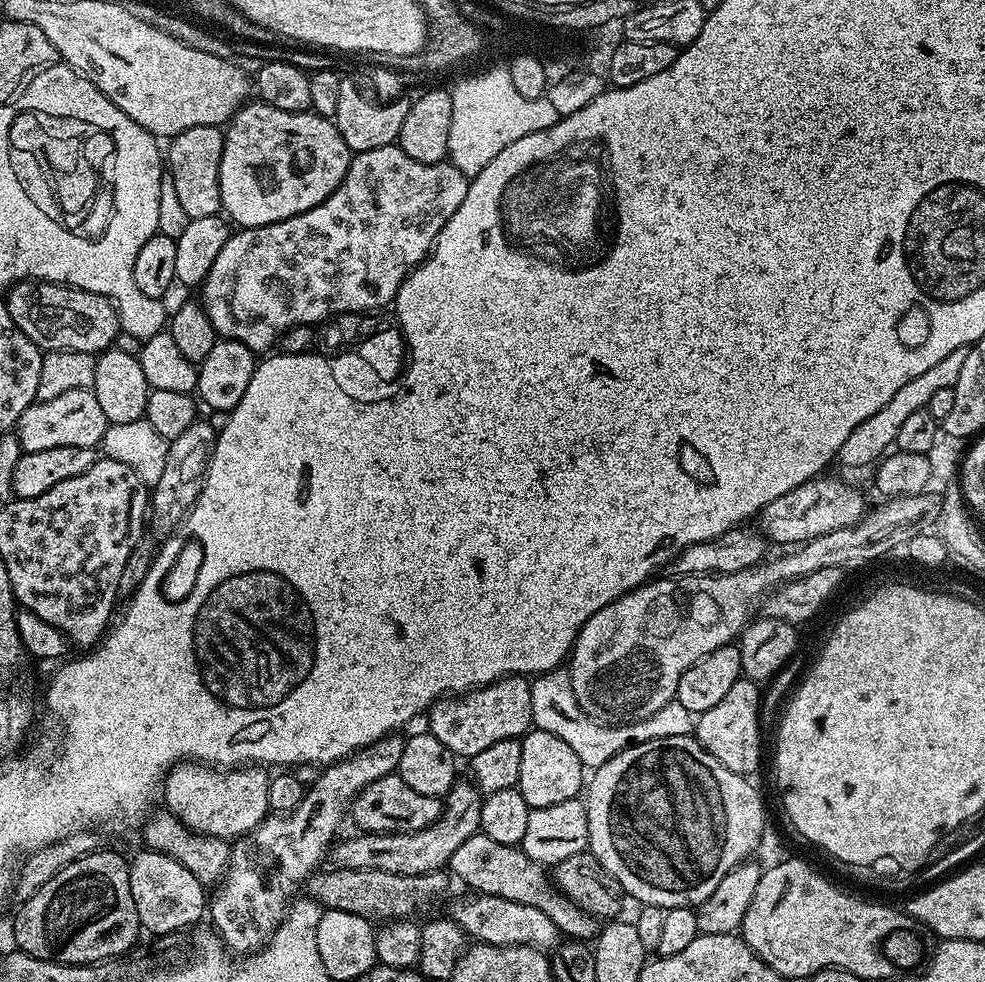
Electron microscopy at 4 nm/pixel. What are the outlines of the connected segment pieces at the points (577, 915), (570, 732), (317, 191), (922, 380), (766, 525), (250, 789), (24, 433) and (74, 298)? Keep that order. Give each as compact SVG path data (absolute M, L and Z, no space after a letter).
M478 831L470 838L466 838L466 842L458 846L458 850L454 850L454 854L448 860L447 871L453 877L456 875L473 893L494 894L510 898L510 902L538 906L538 910L542 910L542 914L546 914L546 918L554 922L557 933L565 937L592 942L598 935L597 917L582 910L573 900L562 895L550 879L549 869L534 862L519 846L494 842L494 838Z
M557 670L543 673L531 681L530 710L533 725L547 732L558 734L562 742L567 742L578 754L585 769L600 768L614 754L626 750L632 744L650 742L654 738L674 738L675 736L690 736L694 732L694 714L686 710L677 700L672 700L662 710L655 712L650 718L639 720L633 724L601 724L587 716L578 706L578 698L574 698L572 680L567 671Z
M263 102L252 103L245 103L228 121L220 163L220 203L223 211L228 211L227 219L240 228L266 226L318 206L342 182L353 158L342 134L329 117L317 116L311 110L287 112L274 110L274 106Z
M956 348L954 354L946 354L946 358L942 358L942 362L936 363L935 366L930 366L926 374L918 374L918 378L906 382L906 386L902 386L902 390L898 390L898 394L894 394L894 398L890 398L890 402L886 402L882 410L878 410L878 414L870 414L866 422L854 426L850 438L842 442L839 463L844 463L848 468L864 468L867 464L875 465L895 445L898 429L906 422L906 418L910 418L910 414L914 414L914 410L927 408L931 396L937 390L956 387L958 374L962 374L962 365L966 362L967 353L968 348Z
M819 476L807 480L801 486L790 490L788 494L782 494L774 502L768 503L758 514L759 531L771 543L796 546L820 537L824 533L830 533L832 530L844 529L857 524L868 508L863 496L846 483L826 477Z
M181 762L164 777L162 800L192 832L216 836L229 842L247 836L269 815L269 773L260 766L221 770L203 762Z
M79 388L66 390L66 394L50 398L50 402L31 404L22 414L22 418L18 418L14 435L20 439L20 447L24 452L54 450L54 446L96 448L103 441L108 425L106 413L92 389Z
M21 280L19 284L13 284L6 292L6 303L10 310L10 318L44 352L61 352L62 350L74 350L75 352L91 352L99 354L117 343L116 336L121 335L120 319L116 313L116 307L111 300L102 294L94 294L90 290L71 288L69 284L45 284L42 280Z

